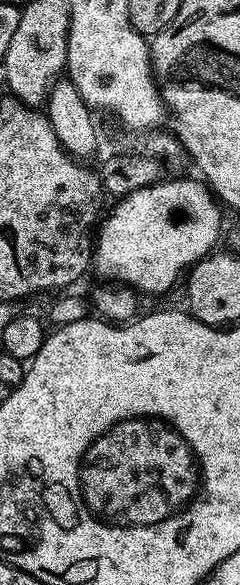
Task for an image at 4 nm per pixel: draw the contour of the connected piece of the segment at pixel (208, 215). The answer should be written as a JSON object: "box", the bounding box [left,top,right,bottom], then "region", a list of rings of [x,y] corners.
{"box":[94,177,222,295],"region":[[[168,177],[115,200],[112,212],[103,216],[94,239],[94,271],[96,267],[98,274],[108,278],[105,280],[127,285],[137,293],[160,295],[170,290],[176,278],[180,274],[181,278],[198,260],[213,254],[215,243],[222,239],[222,207],[208,184],[196,179]]]}

